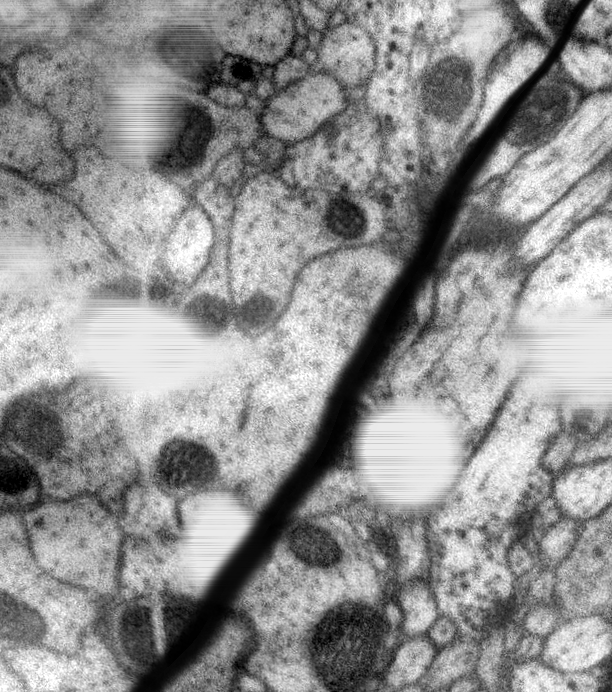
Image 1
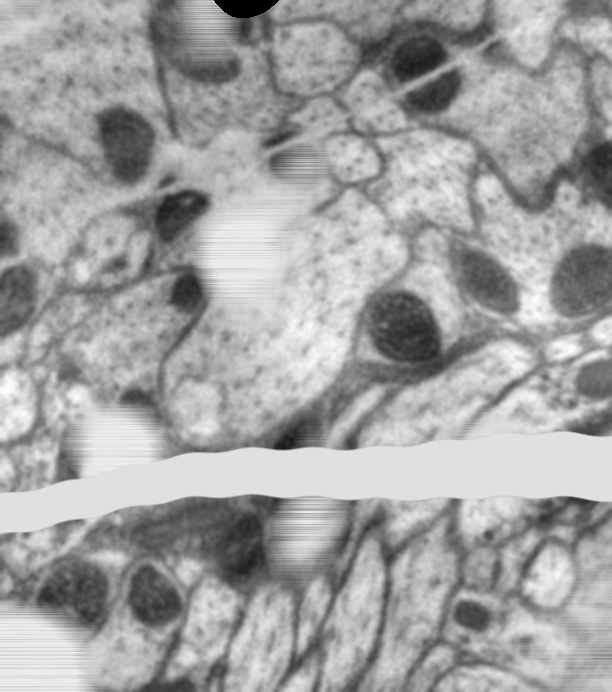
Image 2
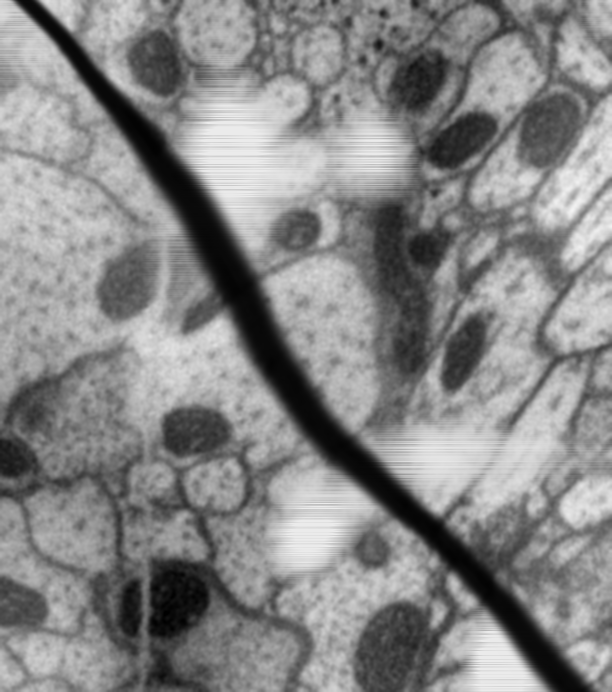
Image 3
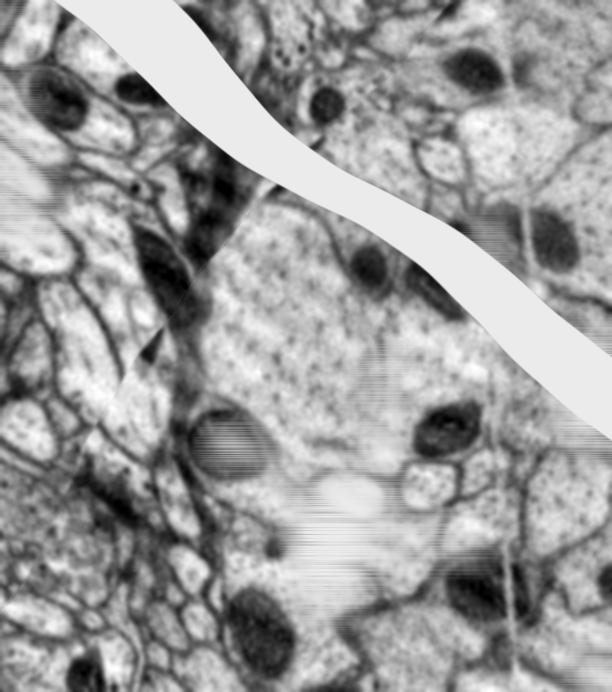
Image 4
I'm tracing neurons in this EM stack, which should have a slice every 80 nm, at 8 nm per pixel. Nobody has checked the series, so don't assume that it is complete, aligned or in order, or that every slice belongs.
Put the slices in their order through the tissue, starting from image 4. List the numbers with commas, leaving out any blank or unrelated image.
4, 3, 1, 2

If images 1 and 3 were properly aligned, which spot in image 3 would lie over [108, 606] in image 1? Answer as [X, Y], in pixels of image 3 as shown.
[102, 582]

